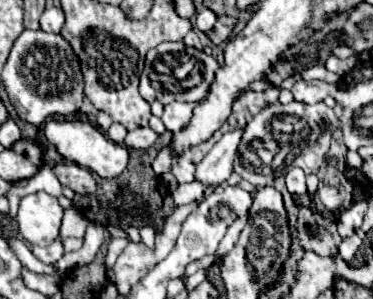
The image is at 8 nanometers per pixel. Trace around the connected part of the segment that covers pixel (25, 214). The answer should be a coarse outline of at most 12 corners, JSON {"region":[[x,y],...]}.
{"region":[[47,192],[19,202],[19,234],[39,246],[59,236],[63,208]]}

